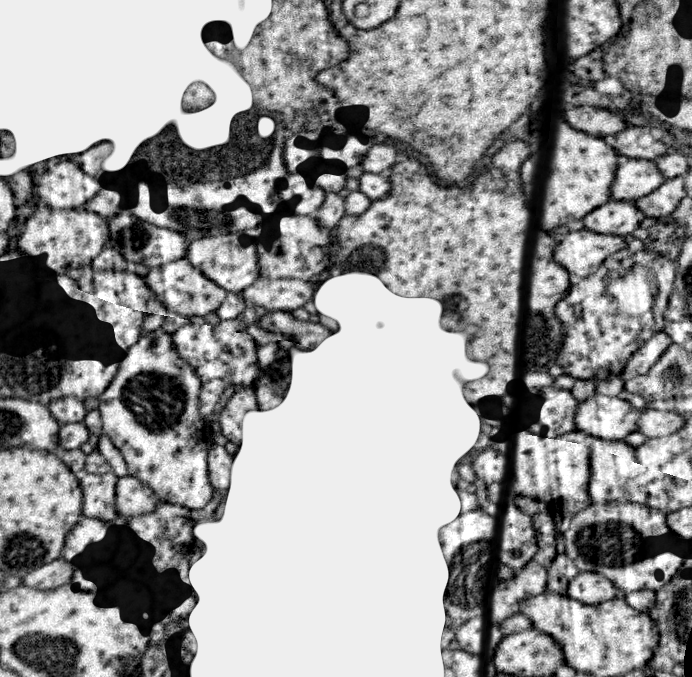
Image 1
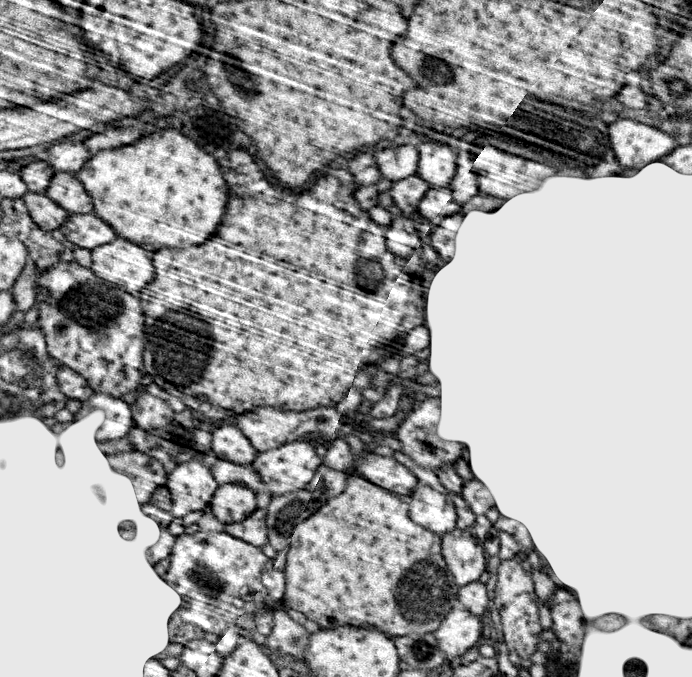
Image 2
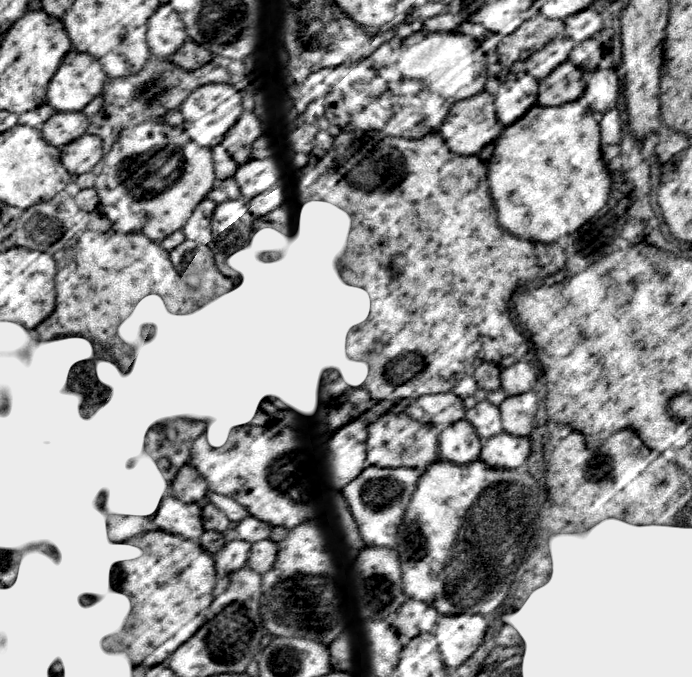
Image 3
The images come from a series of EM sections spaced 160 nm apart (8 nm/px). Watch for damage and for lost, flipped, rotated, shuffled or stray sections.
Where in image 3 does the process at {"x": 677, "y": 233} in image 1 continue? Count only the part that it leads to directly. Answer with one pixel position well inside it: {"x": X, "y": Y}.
{"x": 537, "y": 32}

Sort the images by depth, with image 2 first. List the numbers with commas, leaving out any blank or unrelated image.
2, 3, 1

